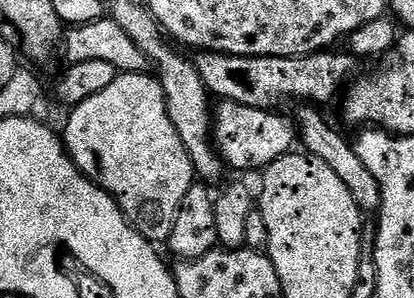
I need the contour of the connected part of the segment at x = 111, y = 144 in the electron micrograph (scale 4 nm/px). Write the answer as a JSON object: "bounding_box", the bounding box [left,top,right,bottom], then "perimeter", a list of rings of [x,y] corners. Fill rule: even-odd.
{"bounding_box":[62,73,194,245],"perimeter":[[[148,73],[117,74],[116,80],[108,88],[102,89],[102,93],[82,101],[67,114],[68,124],[62,130],[62,138],[74,165],[90,182],[97,183],[108,195],[116,198],[122,213],[143,239],[153,245],[167,244],[170,229],[174,229],[174,217],[182,205],[182,197],[186,197],[186,189],[193,185],[194,172],[190,153],[186,153],[186,145],[182,145],[178,129],[170,125],[159,79]]]}

